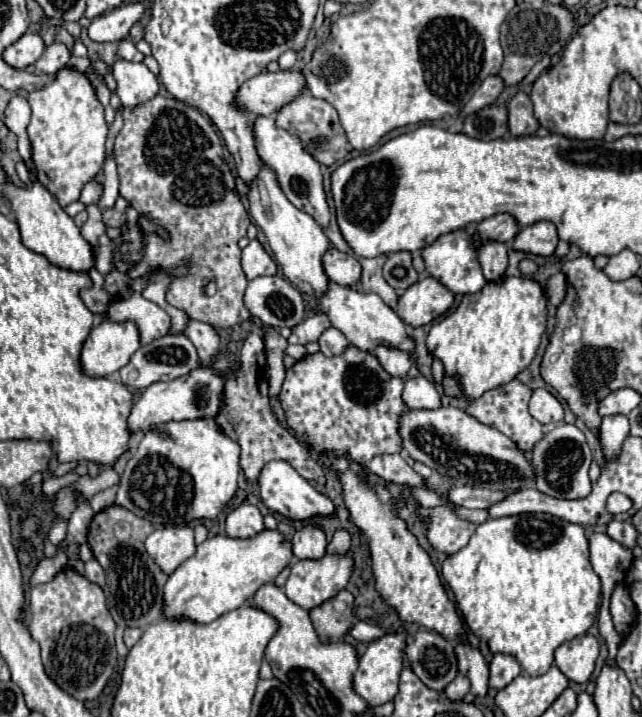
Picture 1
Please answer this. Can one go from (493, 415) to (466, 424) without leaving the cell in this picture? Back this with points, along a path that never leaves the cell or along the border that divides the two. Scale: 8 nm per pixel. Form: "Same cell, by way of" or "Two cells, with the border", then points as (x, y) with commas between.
Two cells, with the border (464, 407), (479, 422), (497, 428), (499, 432), (502, 432), (513, 440), (515, 444), (518, 444), (523, 452), (529, 454)

